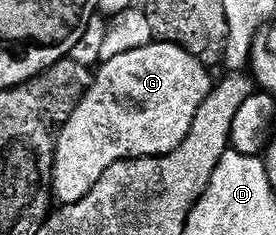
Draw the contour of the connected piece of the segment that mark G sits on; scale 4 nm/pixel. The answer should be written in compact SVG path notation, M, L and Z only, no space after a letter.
M162 40L103 62L57 136L51 196L60 205L73 205L114 163L130 157L161 157L177 149L214 84L204 65L181 45Z

